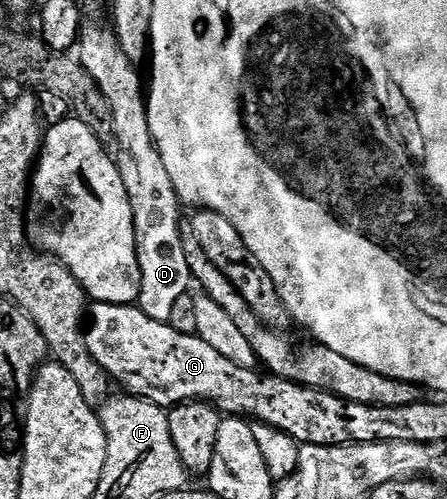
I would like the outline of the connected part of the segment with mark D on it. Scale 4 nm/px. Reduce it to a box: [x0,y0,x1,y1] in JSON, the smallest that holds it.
[76,18,192,321]

